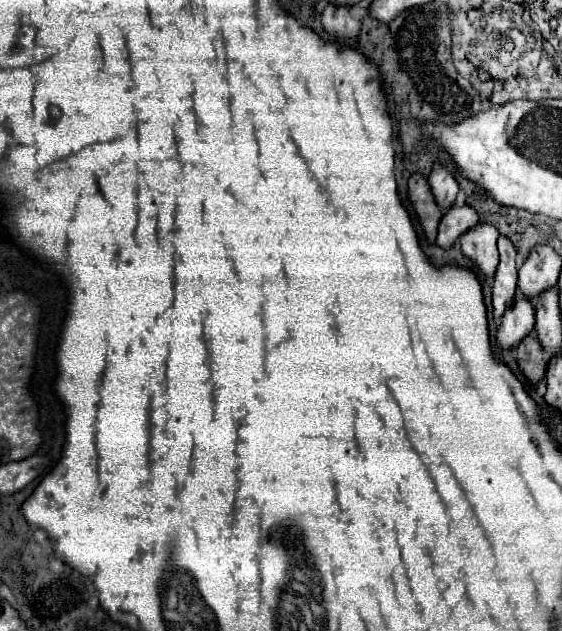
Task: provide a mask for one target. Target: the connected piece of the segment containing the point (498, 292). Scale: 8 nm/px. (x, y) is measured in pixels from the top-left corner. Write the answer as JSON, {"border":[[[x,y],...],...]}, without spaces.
{"border":[[[500,237],[498,251],[500,251],[500,263],[498,263],[494,287],[492,287],[492,315],[494,315],[494,319],[500,319],[502,313],[514,303],[516,279],[518,279],[514,245],[510,245],[510,241],[506,241],[506,237]]]}

